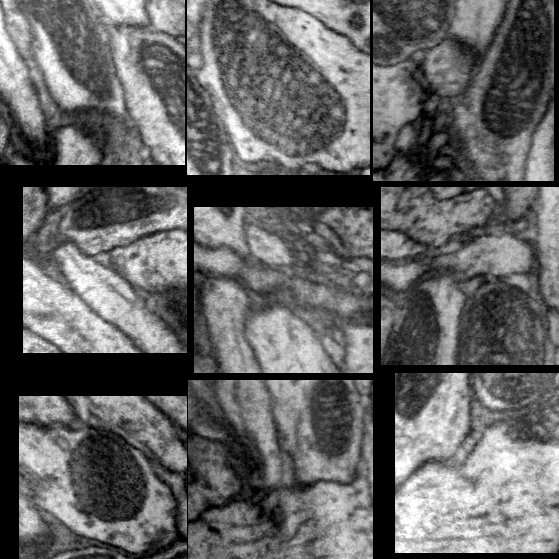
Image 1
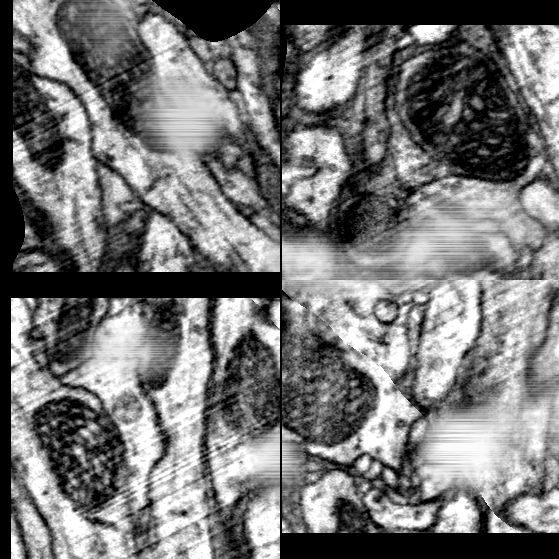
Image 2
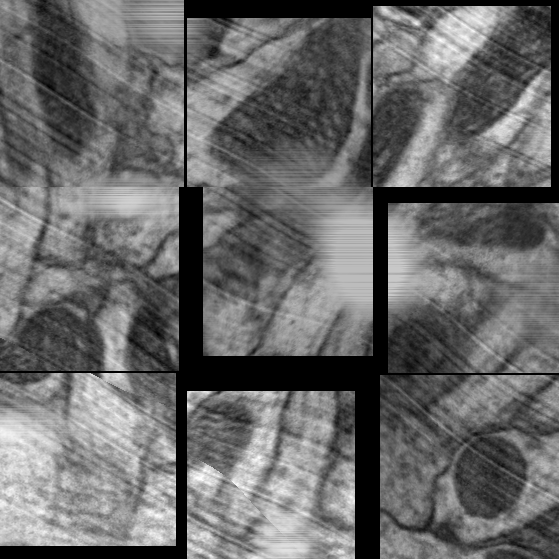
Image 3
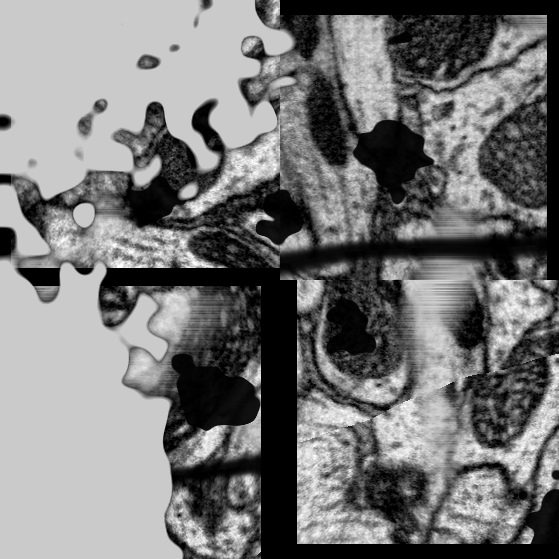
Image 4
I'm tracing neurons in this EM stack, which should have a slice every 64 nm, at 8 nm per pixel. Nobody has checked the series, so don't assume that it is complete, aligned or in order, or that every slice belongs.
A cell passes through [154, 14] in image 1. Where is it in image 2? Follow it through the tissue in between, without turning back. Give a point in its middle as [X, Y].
[225, 70]

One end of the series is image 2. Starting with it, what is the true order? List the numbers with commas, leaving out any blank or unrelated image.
2, 4, 3, 1

